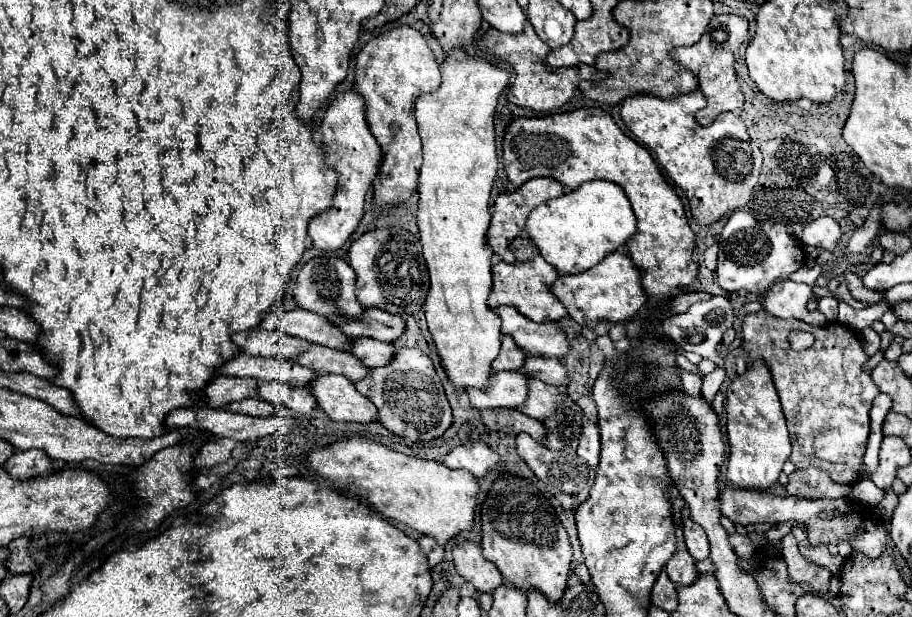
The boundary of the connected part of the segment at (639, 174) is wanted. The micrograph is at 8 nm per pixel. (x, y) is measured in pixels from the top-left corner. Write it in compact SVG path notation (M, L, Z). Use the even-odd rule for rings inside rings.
M601 107L545 117L517 117L503 135L503 163L515 189L533 177L553 177L567 189L577 189L581 183L593 179L621 185L637 217L637 233L627 241L629 257L641 271L643 289L649 299L655 305L663 305L673 289L687 287L695 281L695 235L687 223L681 199L663 179L651 153L627 137Z

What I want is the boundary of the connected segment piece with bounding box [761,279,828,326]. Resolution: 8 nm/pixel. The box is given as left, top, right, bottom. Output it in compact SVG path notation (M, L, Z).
M777 281L763 295L763 307L775 317L781 319L799 319L812 326L823 326L828 323L826 317L818 310L807 311L807 301L815 297L813 287L795 281Z

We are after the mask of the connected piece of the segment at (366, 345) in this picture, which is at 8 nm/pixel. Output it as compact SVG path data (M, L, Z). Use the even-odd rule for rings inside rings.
M359 337L359 339L351 339L349 351L357 359L361 359L367 369L373 369L373 367L383 367L391 361L391 357L395 353L395 345L367 339L367 337Z

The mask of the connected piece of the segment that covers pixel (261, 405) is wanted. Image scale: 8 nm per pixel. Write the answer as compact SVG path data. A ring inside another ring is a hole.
M255 397L255 399L245 399L239 403L229 403L227 405L229 411L233 413L245 413L245 415L253 415L253 417L269 417L273 415L273 405Z

